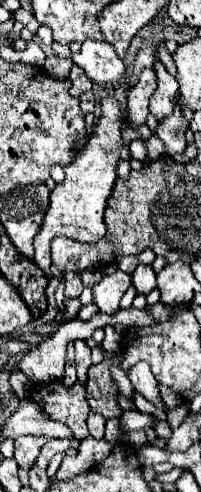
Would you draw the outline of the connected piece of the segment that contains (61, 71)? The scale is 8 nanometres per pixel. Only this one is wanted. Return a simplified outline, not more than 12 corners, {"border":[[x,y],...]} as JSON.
{"border":[[57,55],[45,59],[43,71],[53,79],[67,79],[71,59]]}

